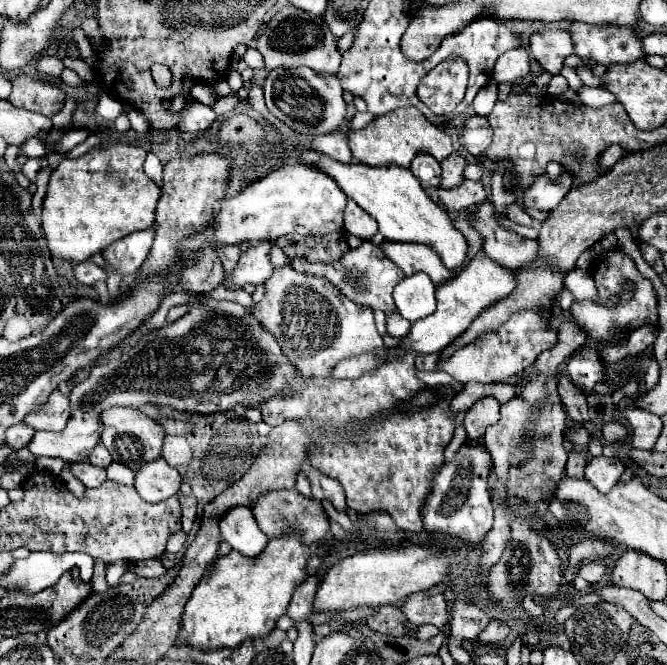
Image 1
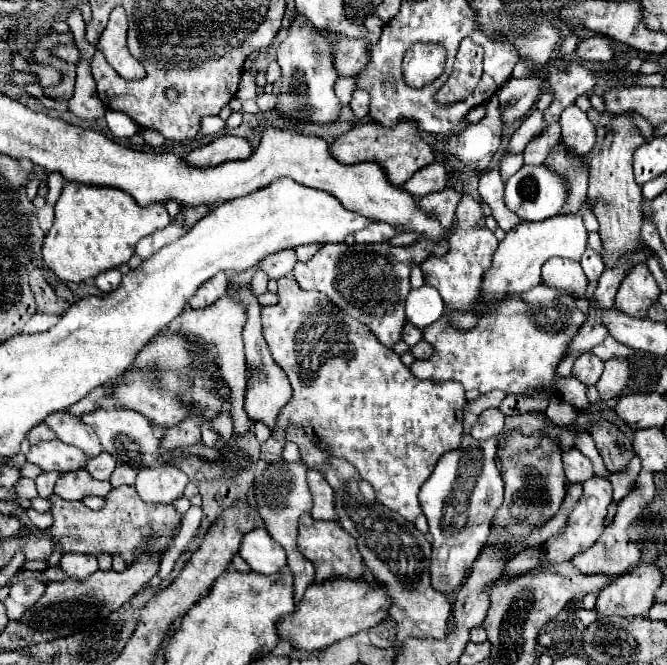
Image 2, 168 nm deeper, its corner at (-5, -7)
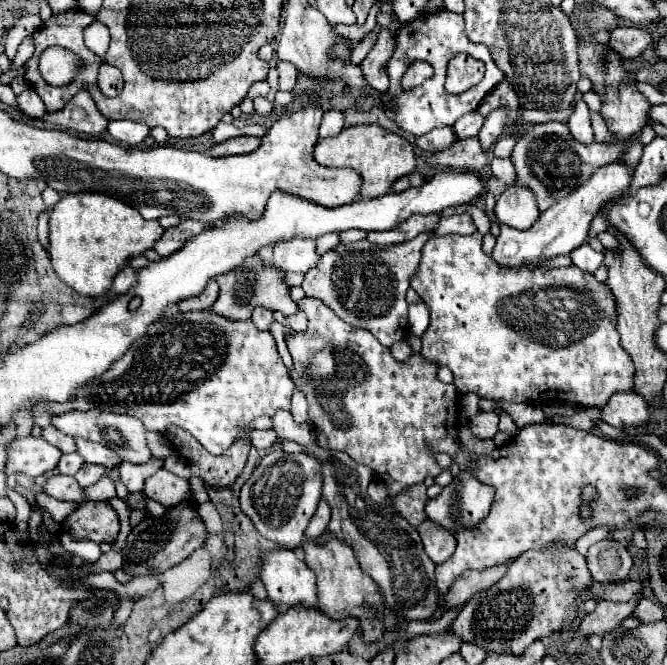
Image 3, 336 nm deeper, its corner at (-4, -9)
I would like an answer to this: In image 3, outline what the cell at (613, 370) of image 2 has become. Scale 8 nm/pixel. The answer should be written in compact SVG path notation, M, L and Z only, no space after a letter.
M475 232L471 236L433 236L427 240L423 246L423 258L417 274L411 280L411 288L431 304L431 324L427 332L421 336L423 340L423 350L421 356L427 362L435 362L437 366L447 366L453 372L453 384L459 388L461 394L475 392L479 398L489 398L489 400L509 400L509 402L537 402L537 404L547 404L547 402L569 402L569 404L581 404L585 408L603 408L607 400L617 394L617 392L627 392L633 390L633 376L635 376L635 366L631 356L619 346L619 334L615 332L615 302L611 292L607 292L607 284L601 284L593 278L593 274L587 274L575 266L569 268L549 268L549 270L539 270L539 268L519 268L519 270L509 270L509 268L499 268L489 254L483 252L483 234Z

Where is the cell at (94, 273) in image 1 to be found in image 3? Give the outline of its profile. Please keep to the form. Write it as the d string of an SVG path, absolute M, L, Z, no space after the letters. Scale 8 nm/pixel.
M125 266L125 268L115 276L111 290L113 290L115 294L125 294L133 284L135 284L135 270L129 268L129 266Z

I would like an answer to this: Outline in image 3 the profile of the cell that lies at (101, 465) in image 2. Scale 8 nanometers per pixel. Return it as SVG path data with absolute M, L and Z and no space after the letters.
M83 464L81 470L75 474L75 480L77 480L83 488L87 488L87 486L95 484L99 478L103 478L105 472L107 472L107 468L101 466L101 464Z

